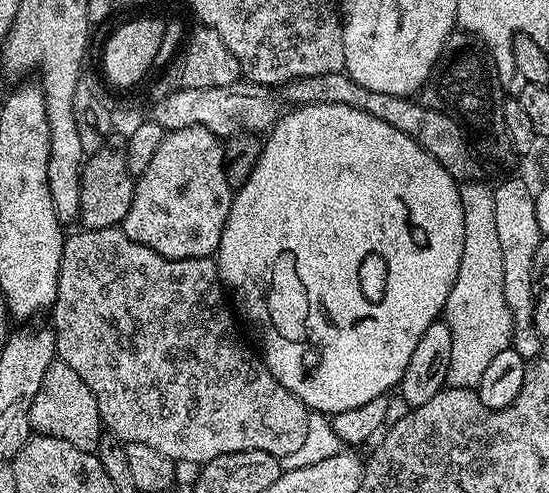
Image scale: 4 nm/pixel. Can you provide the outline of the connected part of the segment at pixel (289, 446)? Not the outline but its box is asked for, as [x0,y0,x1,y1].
[52,227,311,466]

